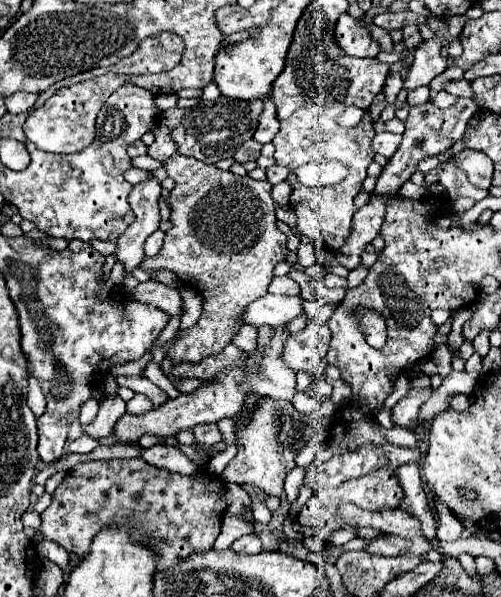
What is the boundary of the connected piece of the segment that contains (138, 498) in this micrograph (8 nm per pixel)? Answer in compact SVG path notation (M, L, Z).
M142 458L82 462L66 472L62 484L52 494L52 504L40 514L42 518L40 532L44 540L56 542L68 554L76 554L78 558L84 558L90 552L92 538L102 528L134 522L134 524L140 524L142 538L146 538L152 550L158 552L158 568L170 568L178 564L178 560L184 560L186 556L190 556L192 552L206 552L206 548L212 548L216 536L220 534L222 516L226 512L222 486L224 484L220 484L220 478L208 470L200 470L194 476L182 476L176 472L148 466Z

